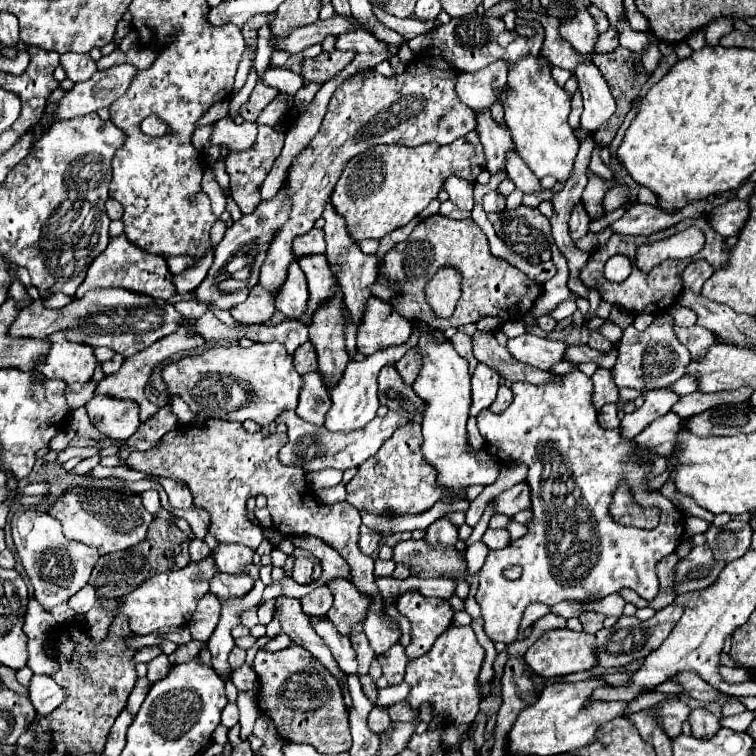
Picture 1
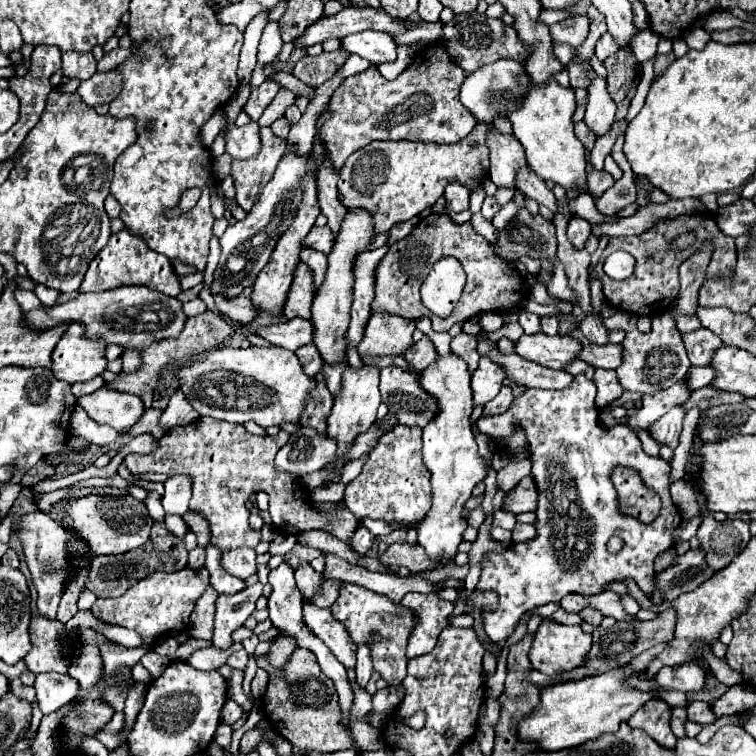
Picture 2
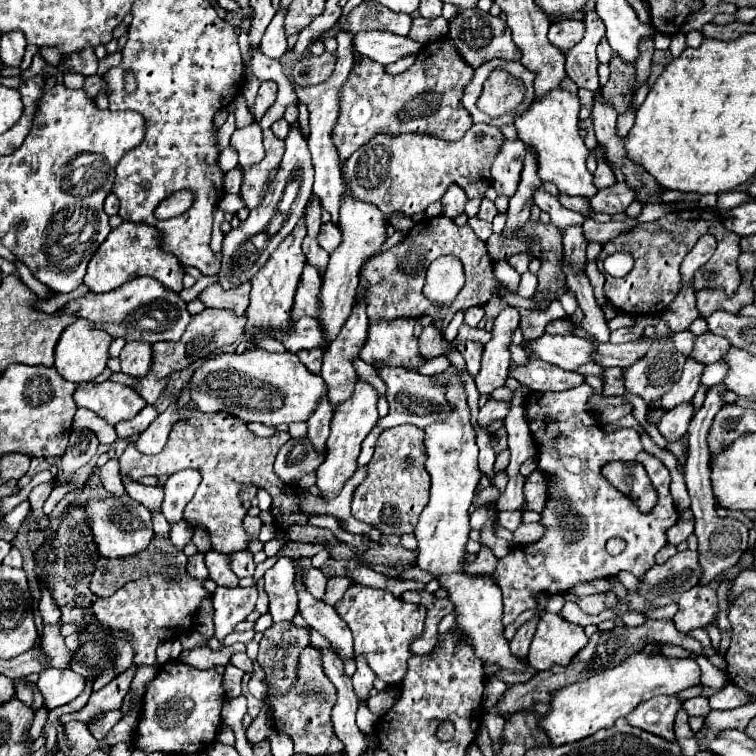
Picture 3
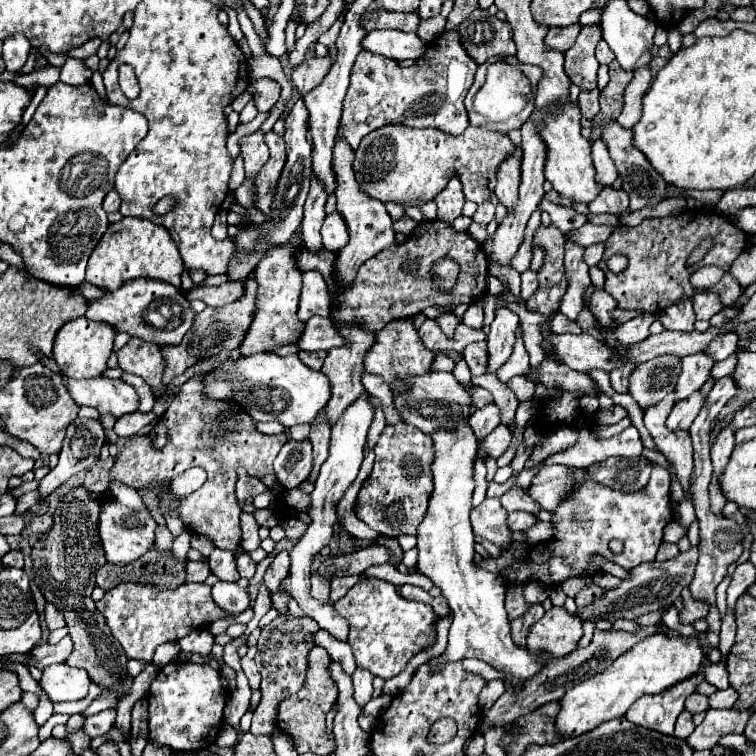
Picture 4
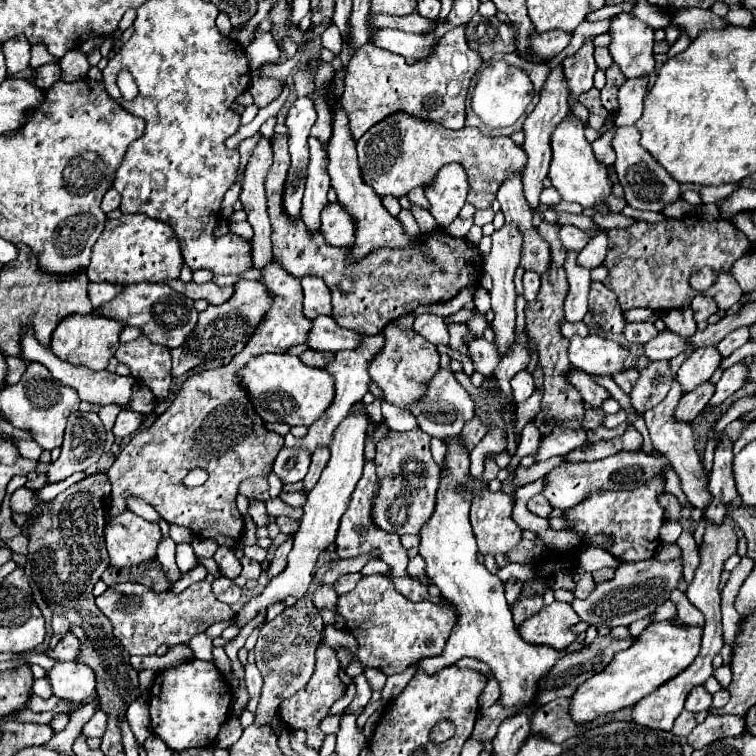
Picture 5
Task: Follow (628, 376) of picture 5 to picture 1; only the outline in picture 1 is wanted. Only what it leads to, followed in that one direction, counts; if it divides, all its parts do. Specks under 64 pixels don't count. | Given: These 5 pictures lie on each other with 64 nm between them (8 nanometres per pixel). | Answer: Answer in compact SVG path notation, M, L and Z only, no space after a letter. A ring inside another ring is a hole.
M598 368L592 376L594 392L592 392L592 404L594 408L602 408L608 402L618 402L618 386L614 384L612 372L606 368Z

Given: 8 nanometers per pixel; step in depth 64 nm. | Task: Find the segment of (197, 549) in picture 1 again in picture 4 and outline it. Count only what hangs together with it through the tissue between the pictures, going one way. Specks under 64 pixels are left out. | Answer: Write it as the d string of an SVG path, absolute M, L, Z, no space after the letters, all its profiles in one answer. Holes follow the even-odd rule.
M188 562L186 566L186 582L204 582L204 578L210 574L206 562Z

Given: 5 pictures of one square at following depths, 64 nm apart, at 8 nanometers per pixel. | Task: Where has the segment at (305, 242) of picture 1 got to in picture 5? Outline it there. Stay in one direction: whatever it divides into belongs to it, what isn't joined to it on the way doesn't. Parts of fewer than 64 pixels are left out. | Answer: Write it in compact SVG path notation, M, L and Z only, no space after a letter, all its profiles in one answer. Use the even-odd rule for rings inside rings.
M328 204L322 214L322 234L324 240L330 246L348 248L352 246L354 230L352 230L352 218L348 218L348 212L336 204Z

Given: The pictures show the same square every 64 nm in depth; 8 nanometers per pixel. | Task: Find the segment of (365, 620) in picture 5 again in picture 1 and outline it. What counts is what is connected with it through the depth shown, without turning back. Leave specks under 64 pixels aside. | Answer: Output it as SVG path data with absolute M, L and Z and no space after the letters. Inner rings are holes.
M346 578L328 580L326 586L330 588L330 592L334 596L334 604L330 608L330 620L338 628L340 634L348 636L348 630L356 622L364 624L370 600L364 598L364 594L356 592L354 586ZM400 644L392 646L392 650L388 650L388 654L384 654L384 658L378 658L378 662L382 664L384 676L388 678L390 684L400 684L404 680L408 658Z

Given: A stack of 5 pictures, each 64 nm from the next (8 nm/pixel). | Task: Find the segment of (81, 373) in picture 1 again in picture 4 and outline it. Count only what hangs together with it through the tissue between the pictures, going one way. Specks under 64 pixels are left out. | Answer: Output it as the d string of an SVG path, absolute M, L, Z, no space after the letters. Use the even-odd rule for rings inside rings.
M84 316L76 318L72 322L66 322L60 328L60 334L56 334L54 342L54 360L60 368L60 372L68 378L96 378L106 370L106 360L112 354L112 342L114 342L114 330L112 326L104 326L100 322L90 322Z

